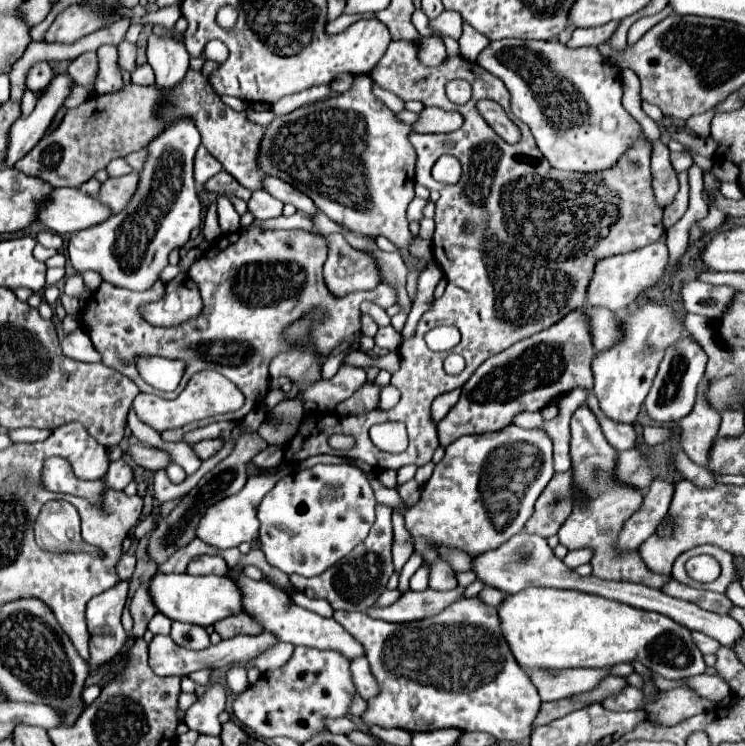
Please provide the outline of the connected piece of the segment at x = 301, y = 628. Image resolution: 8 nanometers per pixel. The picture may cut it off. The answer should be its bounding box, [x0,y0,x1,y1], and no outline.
[235,575,363,659]

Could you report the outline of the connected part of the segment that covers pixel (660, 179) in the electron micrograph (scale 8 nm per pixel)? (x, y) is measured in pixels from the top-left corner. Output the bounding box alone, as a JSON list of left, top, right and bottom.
[651,141,679,207]

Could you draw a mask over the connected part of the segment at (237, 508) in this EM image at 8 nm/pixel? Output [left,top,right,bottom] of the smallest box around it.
[197,463,291,549]

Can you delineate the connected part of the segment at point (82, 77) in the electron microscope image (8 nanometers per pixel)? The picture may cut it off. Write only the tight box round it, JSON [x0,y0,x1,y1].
[67,53,99,91]

